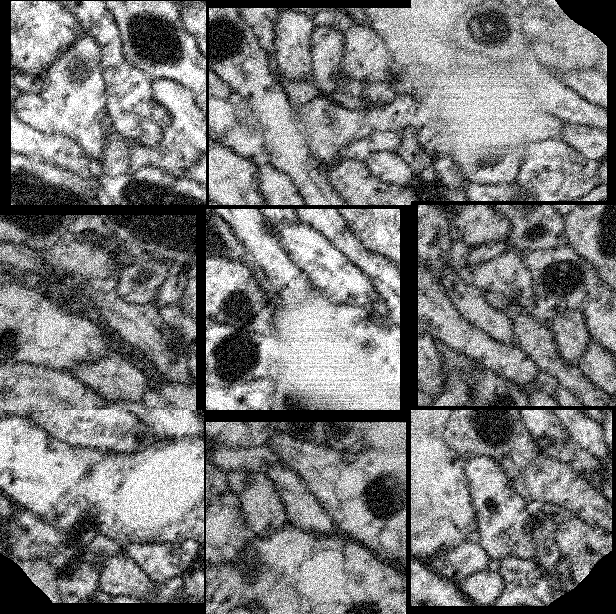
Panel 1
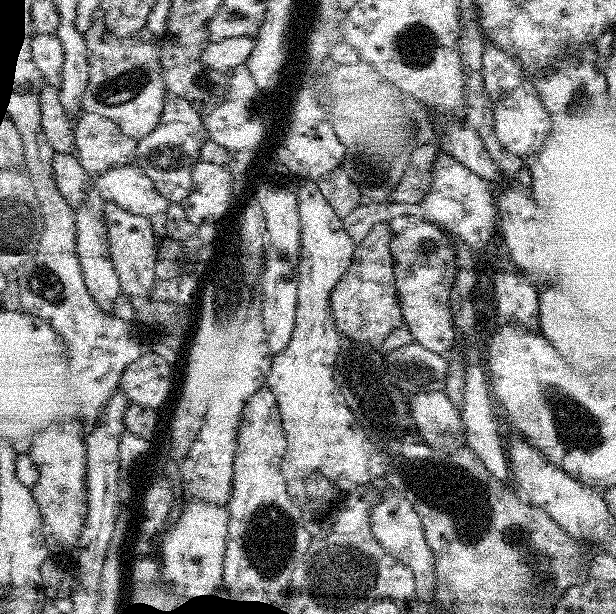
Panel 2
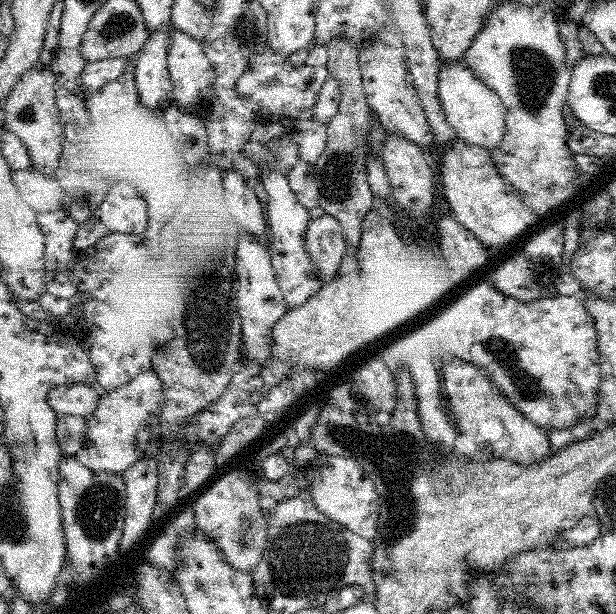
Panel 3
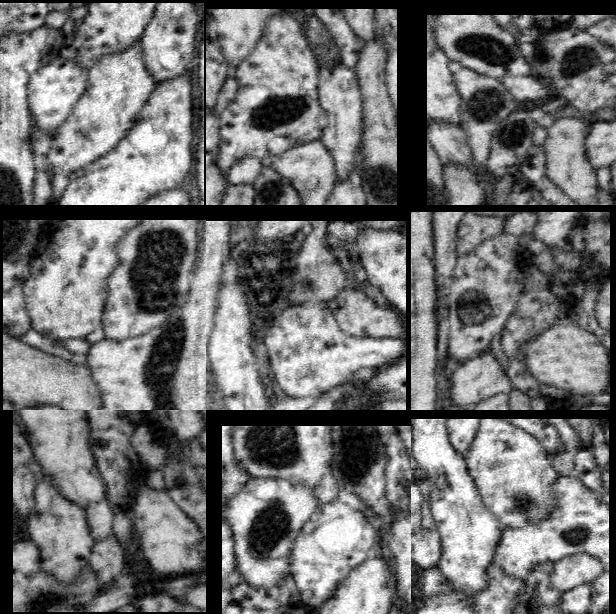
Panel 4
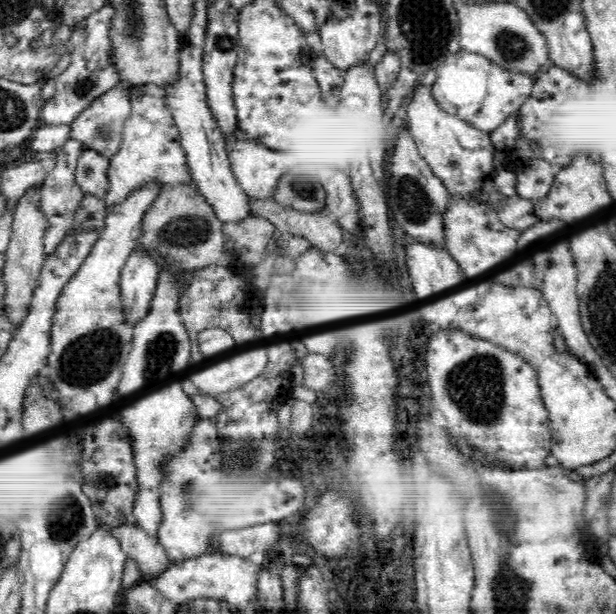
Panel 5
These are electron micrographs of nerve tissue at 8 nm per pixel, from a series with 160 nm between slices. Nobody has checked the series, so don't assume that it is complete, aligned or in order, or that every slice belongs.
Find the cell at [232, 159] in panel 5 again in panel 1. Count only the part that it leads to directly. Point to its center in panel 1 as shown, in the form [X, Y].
[191, 147]

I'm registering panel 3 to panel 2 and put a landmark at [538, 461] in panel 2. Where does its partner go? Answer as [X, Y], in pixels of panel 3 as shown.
[492, 420]

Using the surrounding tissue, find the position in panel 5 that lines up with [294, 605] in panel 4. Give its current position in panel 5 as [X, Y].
[518, 150]

